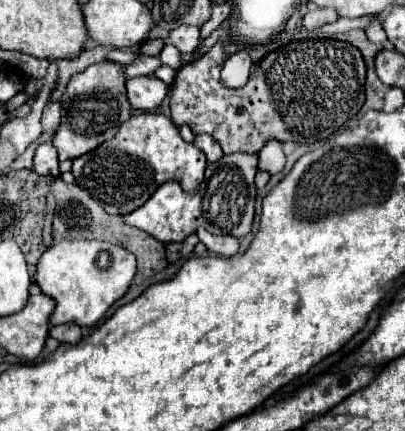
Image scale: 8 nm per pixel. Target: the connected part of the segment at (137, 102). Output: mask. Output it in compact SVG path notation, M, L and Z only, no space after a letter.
M155 75L127 79L127 97L135 109L153 111L161 105L165 95L167 95L167 85Z

